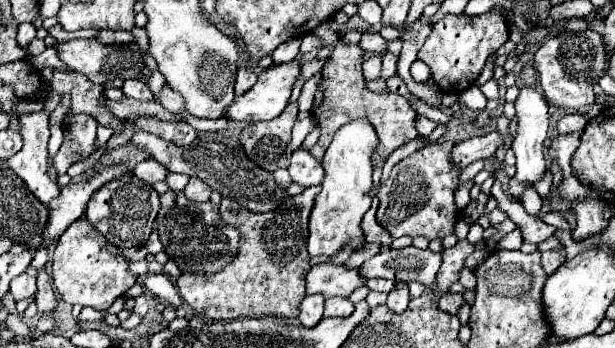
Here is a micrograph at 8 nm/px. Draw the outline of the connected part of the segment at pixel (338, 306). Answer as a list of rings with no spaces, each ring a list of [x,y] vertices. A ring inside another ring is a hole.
[[[329,298],[325,300],[325,316],[345,318],[353,314],[353,304],[347,298]]]

